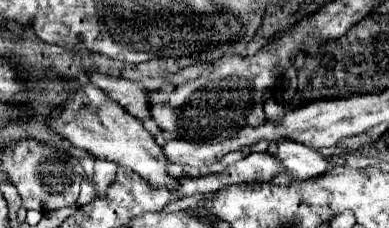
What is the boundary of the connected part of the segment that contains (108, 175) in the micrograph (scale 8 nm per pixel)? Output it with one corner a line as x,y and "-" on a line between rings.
102,158
96,160
96,166
94,166
94,183
96,196
104,196
106,194
106,188
108,188
108,182
112,182
112,178
116,176
116,162
106,162

